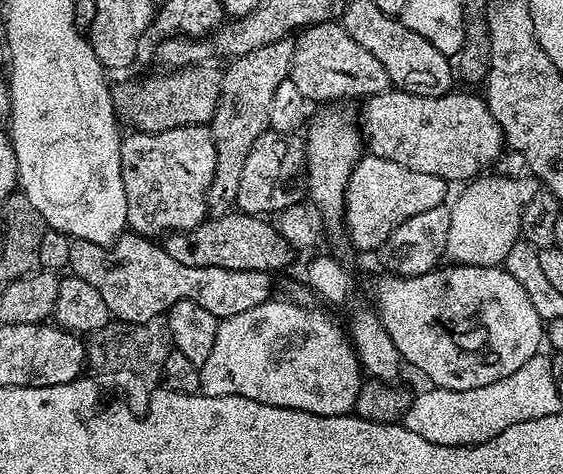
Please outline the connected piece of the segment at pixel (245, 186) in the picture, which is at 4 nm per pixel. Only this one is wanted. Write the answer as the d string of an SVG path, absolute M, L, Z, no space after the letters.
M272 132L261 134L249 150L249 158L237 185L237 198L234 203L238 211L249 216L270 217L286 208L300 203L307 191L307 145L302 135L293 132Z

